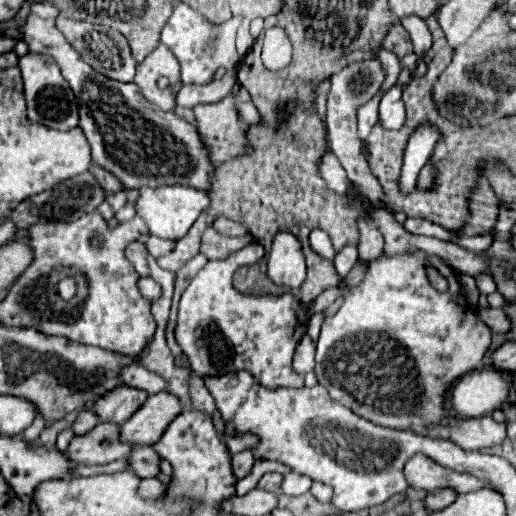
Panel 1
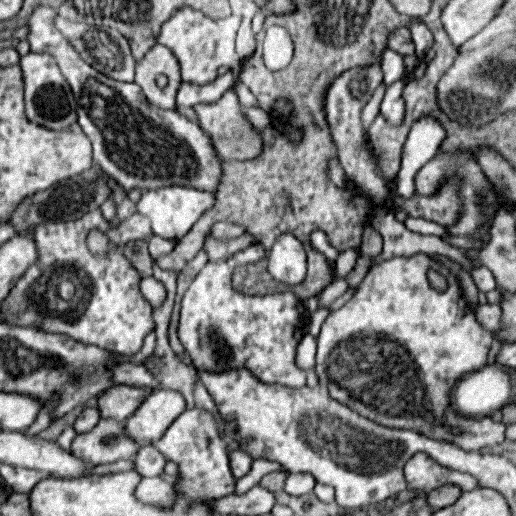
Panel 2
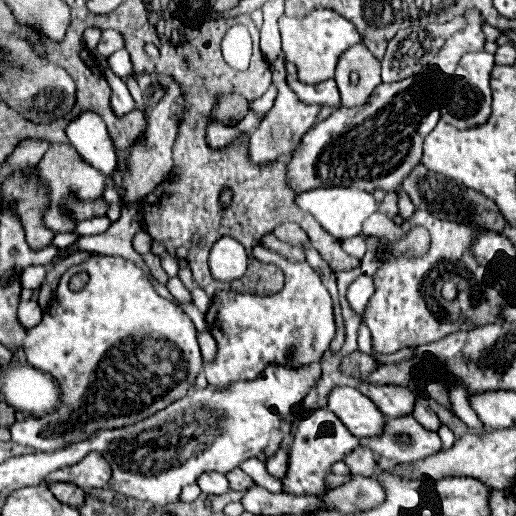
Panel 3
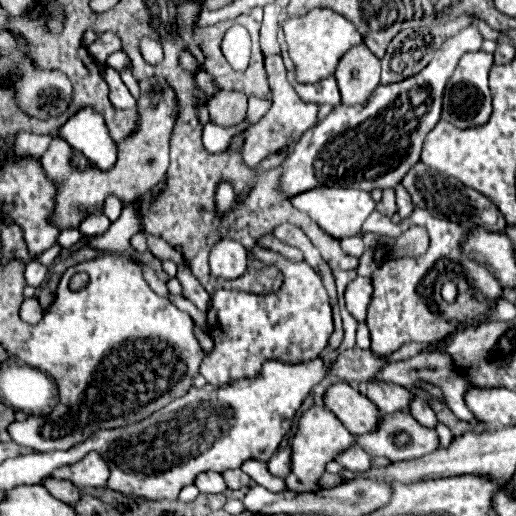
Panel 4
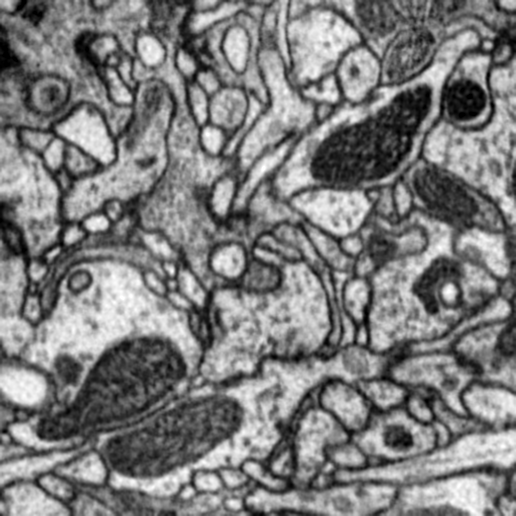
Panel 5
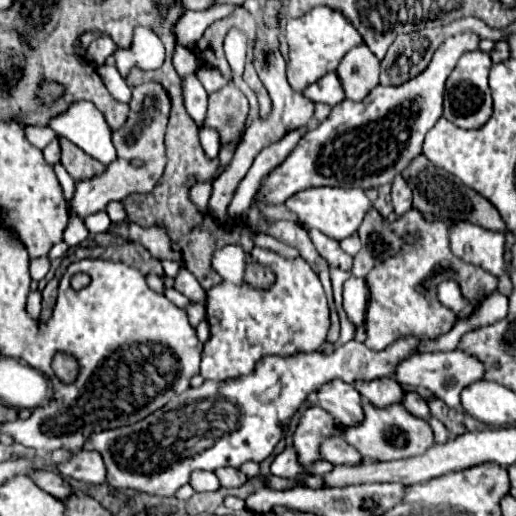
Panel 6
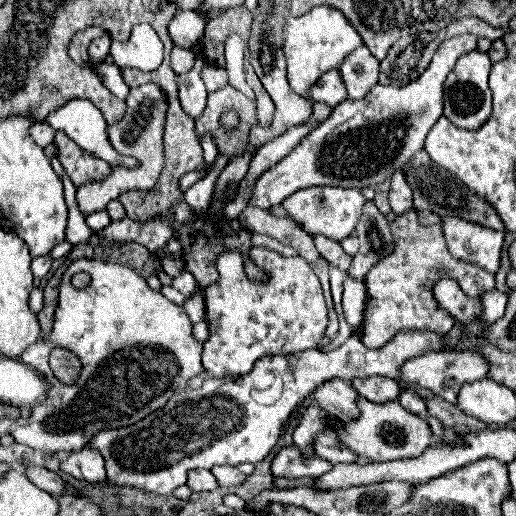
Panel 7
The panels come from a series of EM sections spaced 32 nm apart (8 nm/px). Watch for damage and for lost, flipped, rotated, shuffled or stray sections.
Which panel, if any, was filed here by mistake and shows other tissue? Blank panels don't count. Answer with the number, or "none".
none

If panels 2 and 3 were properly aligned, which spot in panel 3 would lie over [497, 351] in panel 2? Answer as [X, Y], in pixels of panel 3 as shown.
[18, 351]

